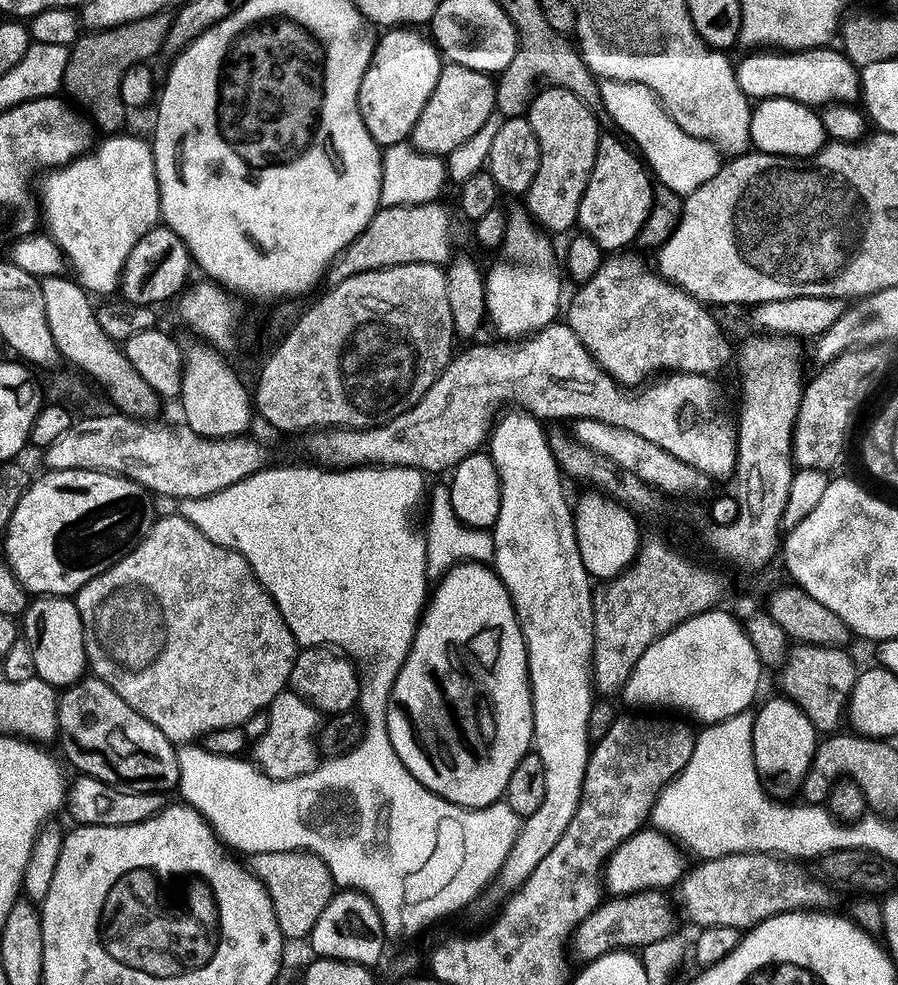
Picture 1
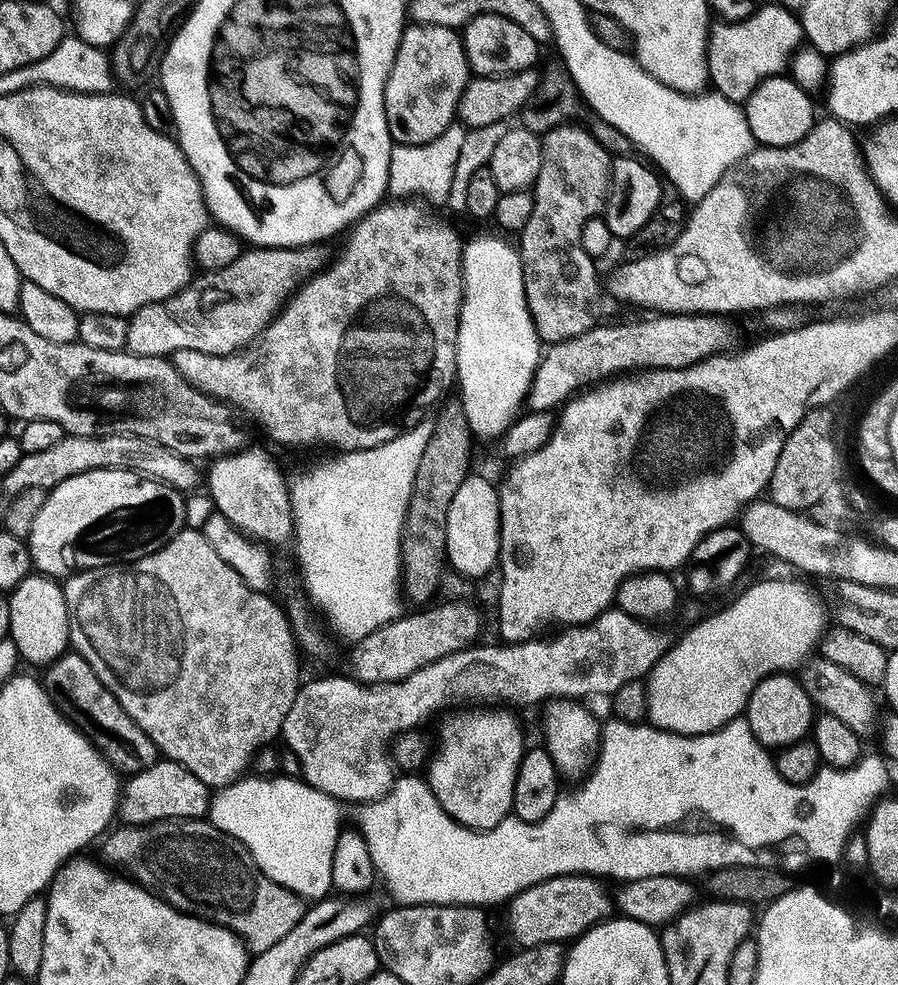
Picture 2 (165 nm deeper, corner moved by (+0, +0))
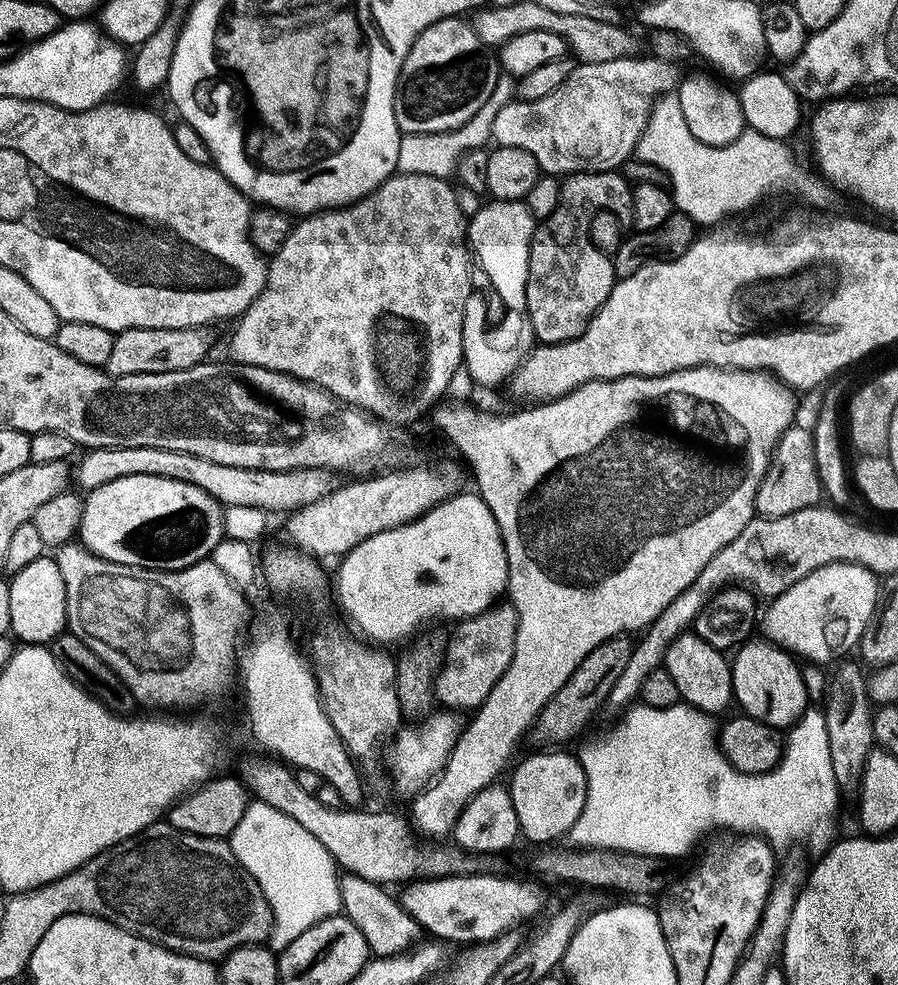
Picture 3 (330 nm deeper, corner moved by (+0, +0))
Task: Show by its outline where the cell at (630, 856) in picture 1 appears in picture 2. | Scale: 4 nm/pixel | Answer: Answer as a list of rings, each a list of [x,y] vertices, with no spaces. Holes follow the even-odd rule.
[[[583,874],[555,876],[521,890],[507,901],[508,932],[520,948],[533,948],[539,944],[564,944],[584,935],[594,924],[609,915],[610,896],[604,893],[600,882],[590,882]]]

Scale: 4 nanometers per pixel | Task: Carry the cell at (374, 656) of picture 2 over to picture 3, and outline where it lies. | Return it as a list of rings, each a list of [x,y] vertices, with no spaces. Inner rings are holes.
[[[496,602],[492,607],[467,620],[459,621],[451,629],[444,649],[444,665],[436,675],[434,696],[448,710],[475,710],[494,690],[498,678],[506,674],[514,650],[518,618],[511,602]]]

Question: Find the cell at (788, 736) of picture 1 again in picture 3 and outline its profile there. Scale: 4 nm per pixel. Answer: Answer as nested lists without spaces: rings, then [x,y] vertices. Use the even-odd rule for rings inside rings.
[[[763,638],[749,639],[735,649],[730,663],[732,695],[735,703],[744,707],[741,708],[743,715],[753,716],[756,720],[770,725],[771,728],[788,730],[805,712],[809,711],[809,685],[804,679],[801,665],[780,645]]]

